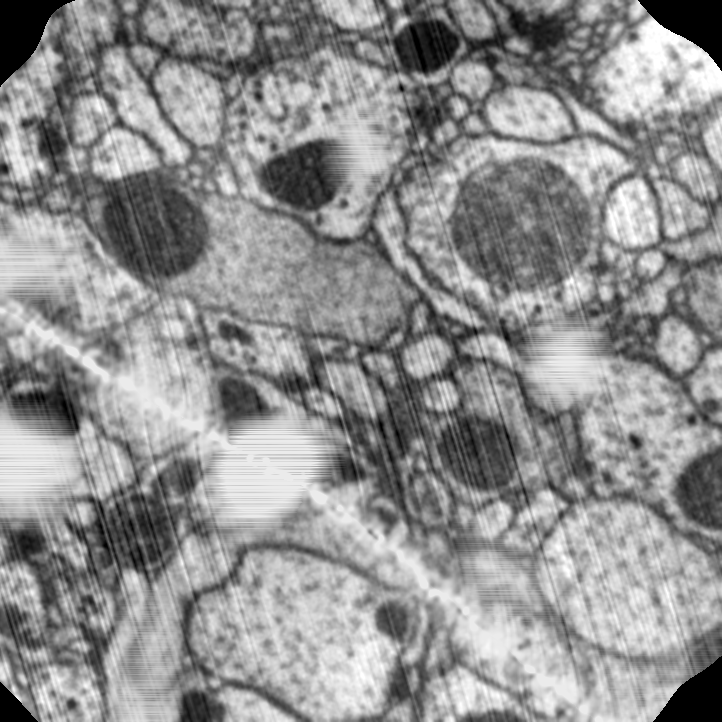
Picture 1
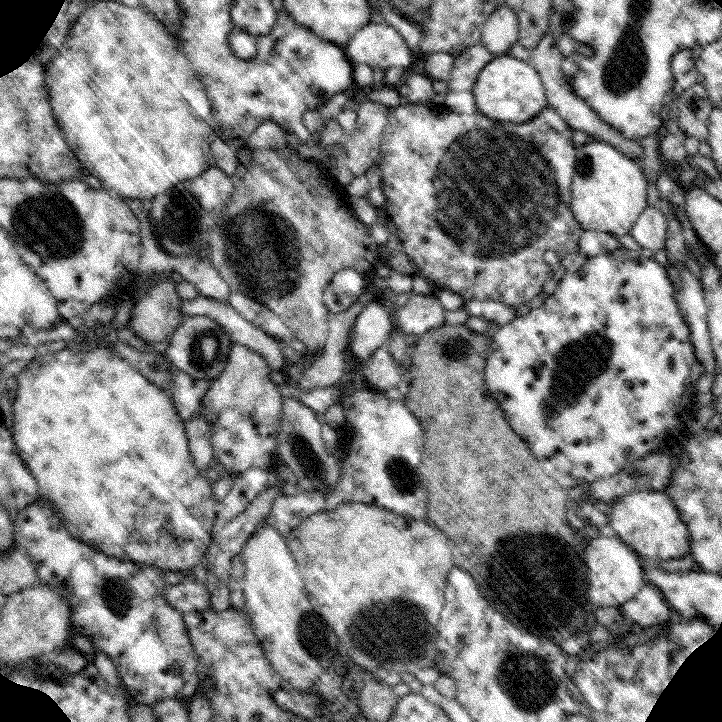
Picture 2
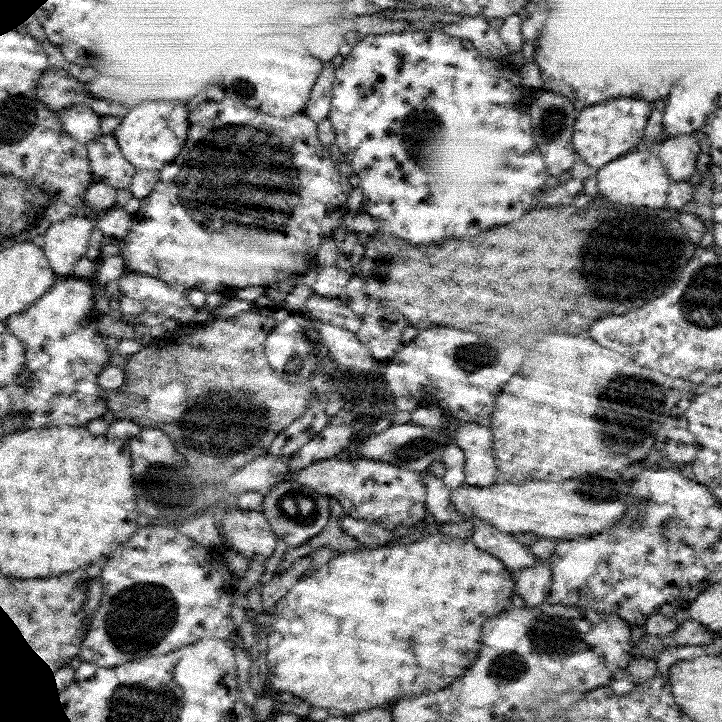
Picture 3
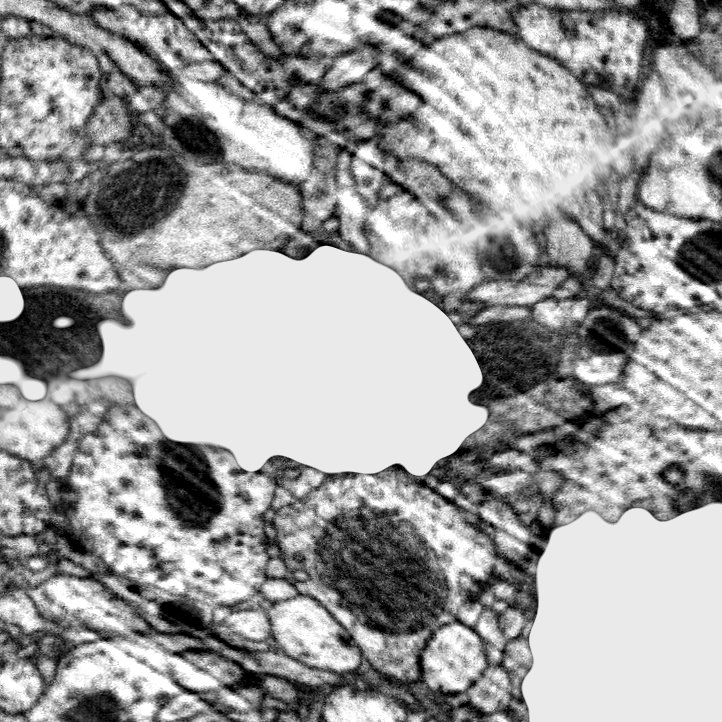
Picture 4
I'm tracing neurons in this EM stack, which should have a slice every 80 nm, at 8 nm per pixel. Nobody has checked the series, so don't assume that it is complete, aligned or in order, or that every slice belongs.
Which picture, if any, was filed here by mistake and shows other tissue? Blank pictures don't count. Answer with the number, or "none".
none

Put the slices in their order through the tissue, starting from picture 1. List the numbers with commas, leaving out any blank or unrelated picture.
1, 4, 2, 3

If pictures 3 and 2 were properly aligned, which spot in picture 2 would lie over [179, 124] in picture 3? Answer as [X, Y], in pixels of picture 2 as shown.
[532, 116]

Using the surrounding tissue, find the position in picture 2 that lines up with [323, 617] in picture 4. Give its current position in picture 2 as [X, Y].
[583, 197]

